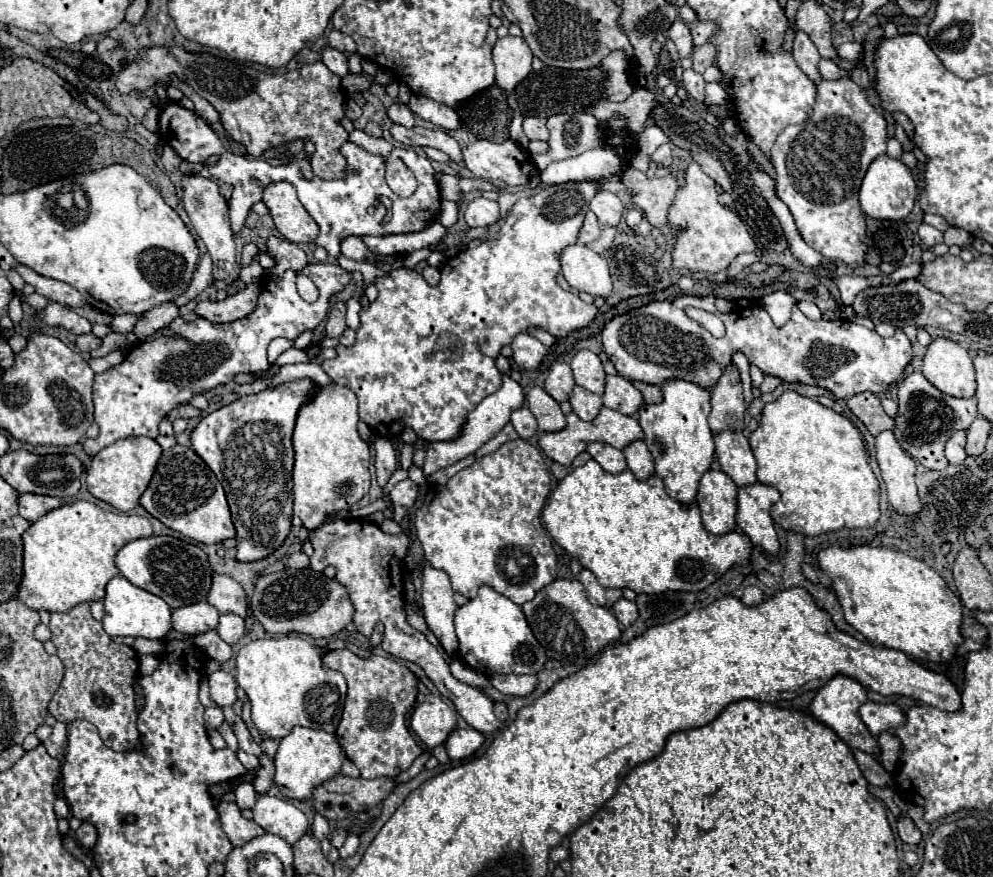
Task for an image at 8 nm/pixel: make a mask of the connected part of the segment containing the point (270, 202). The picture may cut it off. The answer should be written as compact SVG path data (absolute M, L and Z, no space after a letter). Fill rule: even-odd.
M287 181L271 183L263 189L263 203L267 205L277 231L291 243L311 243L317 239L319 227L297 199L297 191Z

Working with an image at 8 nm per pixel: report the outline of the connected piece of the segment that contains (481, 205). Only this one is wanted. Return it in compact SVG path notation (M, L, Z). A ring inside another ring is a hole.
M477 197L467 205L465 221L469 227L485 227L493 225L499 219L499 203L489 201L485 197Z

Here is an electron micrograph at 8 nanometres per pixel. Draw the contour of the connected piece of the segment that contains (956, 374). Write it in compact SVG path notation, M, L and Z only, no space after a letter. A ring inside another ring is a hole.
M937 337L929 343L921 373L939 391L953 397L973 397L975 395L975 367L969 353L955 341Z

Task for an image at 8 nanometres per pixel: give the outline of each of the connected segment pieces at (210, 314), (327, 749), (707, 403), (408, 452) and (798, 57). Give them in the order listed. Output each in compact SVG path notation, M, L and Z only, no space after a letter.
M253 283L247 285L243 291L229 295L223 301L209 301L209 299L199 301L195 307L195 315L211 323L231 323L253 313L257 305L257 295L259 295L259 285Z
M295 727L287 737L281 739L279 751L275 755L275 783L281 789L281 793L289 799L311 799L311 791L335 777L341 769L341 763L345 761L345 753L339 747L333 733L327 731L315 731L307 727Z
M671 379L661 383L661 393L661 403L643 403L639 407L637 421L645 435L643 441L655 459L655 473L663 479L667 493L687 507L695 501L699 479L711 467L715 455L713 433L707 425L711 413L711 391L691 381Z
M405 443L403 447L401 447L401 451L399 451L399 465L403 467L403 469L409 469L411 465L413 465L413 445L409 445L409 443Z
M797 31L795 35L795 41L793 41L793 57L797 61L797 65L803 69L803 73L813 79L815 83L821 81L819 77L819 71L817 71L817 63L821 59L815 43L811 43L809 35L803 33L803 31Z

